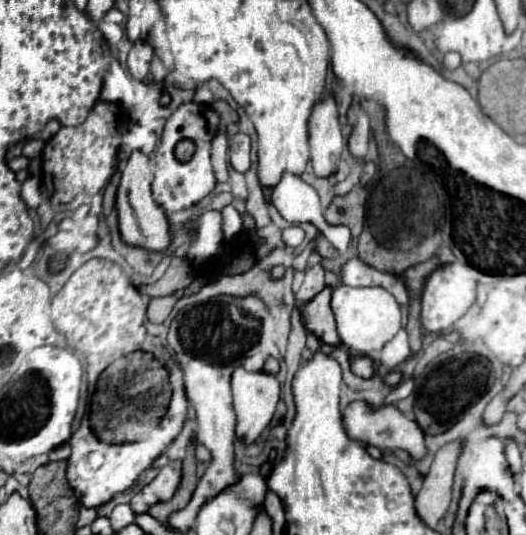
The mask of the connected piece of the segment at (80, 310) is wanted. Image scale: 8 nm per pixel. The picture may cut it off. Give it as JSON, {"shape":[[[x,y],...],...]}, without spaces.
{"shape":[[[92,259],[86,265],[82,265],[70,281],[60,289],[54,303],[54,313],[58,313],[54,325],[56,331],[66,337],[66,345],[72,347],[78,353],[84,353],[88,359],[88,375],[100,375],[112,361],[118,357],[124,357],[128,353],[140,351],[146,343],[146,329],[144,329],[144,317],[146,317],[146,305],[142,301],[140,291],[132,285],[126,271],[106,259]]]}

